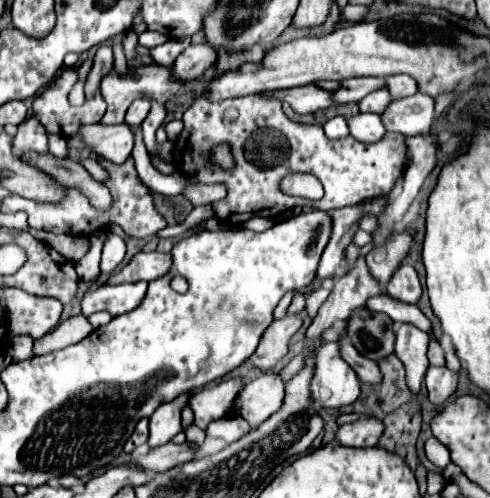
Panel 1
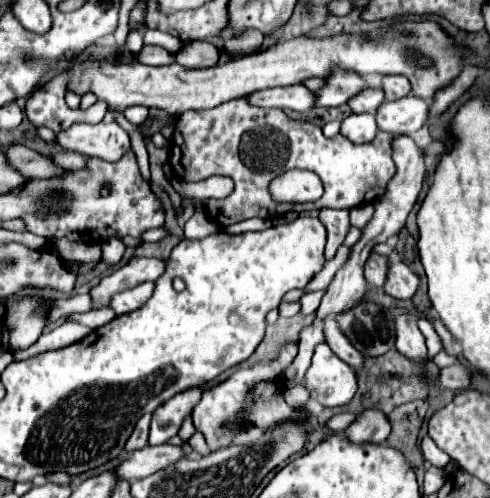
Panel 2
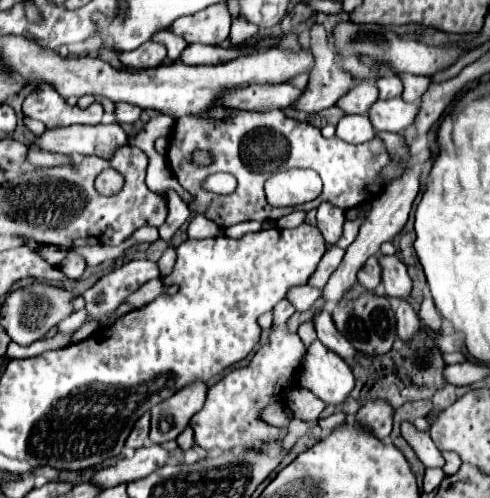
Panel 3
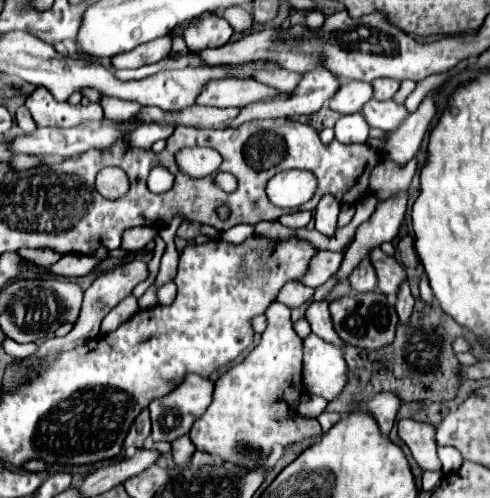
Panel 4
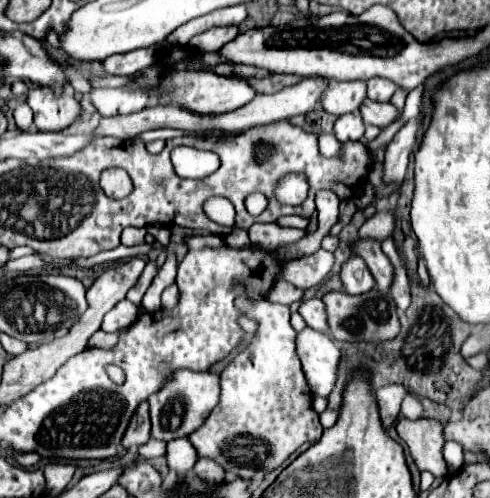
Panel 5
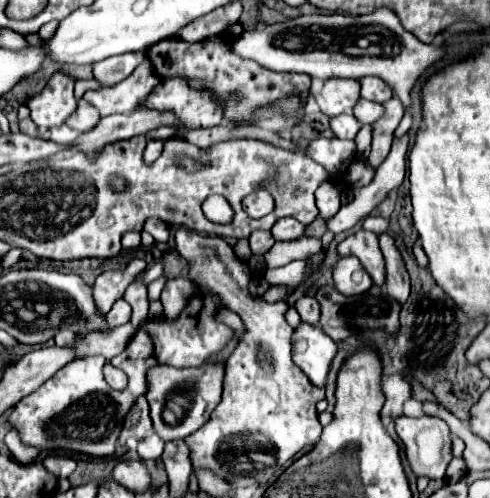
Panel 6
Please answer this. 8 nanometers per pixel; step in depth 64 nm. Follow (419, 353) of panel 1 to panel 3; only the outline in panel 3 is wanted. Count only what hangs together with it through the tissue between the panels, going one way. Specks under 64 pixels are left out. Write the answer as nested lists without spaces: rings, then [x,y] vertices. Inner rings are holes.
[[[406,298],[400,300],[400,306],[396,310],[396,320],[398,320],[398,336],[402,340],[410,340],[418,332],[416,310],[412,308],[412,304]]]

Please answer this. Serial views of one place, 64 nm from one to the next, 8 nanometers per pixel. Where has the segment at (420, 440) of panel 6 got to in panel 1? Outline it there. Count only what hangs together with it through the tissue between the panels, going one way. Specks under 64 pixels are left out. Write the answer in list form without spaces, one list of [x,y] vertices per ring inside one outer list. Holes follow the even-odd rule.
[[[428,438],[424,448],[426,448],[428,460],[440,469],[443,470],[451,462],[449,450],[446,450],[436,438]]]

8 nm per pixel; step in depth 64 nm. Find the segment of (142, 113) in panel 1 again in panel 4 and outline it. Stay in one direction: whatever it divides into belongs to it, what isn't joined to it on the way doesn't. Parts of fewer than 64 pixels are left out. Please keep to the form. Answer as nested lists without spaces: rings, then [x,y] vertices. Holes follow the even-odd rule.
[[[100,96],[100,106],[104,110],[104,116],[116,122],[126,122],[130,118],[134,118],[138,114],[138,110],[142,108],[136,102],[128,102],[128,100],[120,100],[114,96]]]

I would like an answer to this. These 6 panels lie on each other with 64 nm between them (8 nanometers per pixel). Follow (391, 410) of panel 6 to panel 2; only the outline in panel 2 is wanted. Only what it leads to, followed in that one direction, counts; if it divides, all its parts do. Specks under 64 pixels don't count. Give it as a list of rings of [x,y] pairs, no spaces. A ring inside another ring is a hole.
[[[364,410],[356,416],[356,420],[346,430],[346,436],[352,442],[374,442],[382,444],[390,434],[390,420],[380,410]]]

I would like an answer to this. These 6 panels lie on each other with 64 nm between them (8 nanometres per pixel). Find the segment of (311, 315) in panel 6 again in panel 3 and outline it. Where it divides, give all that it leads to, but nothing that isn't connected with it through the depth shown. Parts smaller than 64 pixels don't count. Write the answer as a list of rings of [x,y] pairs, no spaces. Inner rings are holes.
[[[326,308],[318,310],[312,318],[314,322],[314,328],[316,328],[316,336],[320,338],[320,342],[334,350],[336,354],[340,354],[342,358],[352,358],[356,354],[356,350],[352,348],[352,344],[348,344],[348,340],[344,340],[344,336],[340,336],[340,332],[336,330],[334,322],[332,322],[332,316]]]

